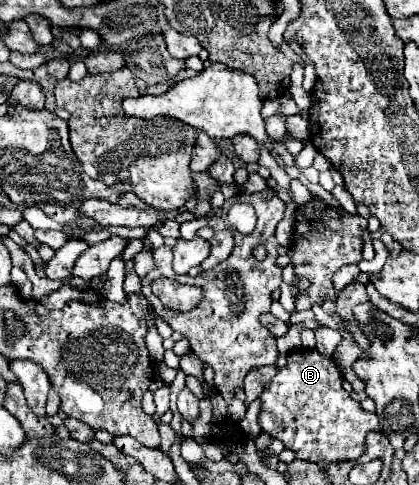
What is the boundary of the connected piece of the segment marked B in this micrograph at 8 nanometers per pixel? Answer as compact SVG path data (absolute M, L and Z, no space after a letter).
M297 350L287 356L287 364L279 368L273 380L261 392L263 410L259 412L259 426L271 438L279 438L287 450L295 452L295 458L315 462L315 464L331 464L357 460L365 452L365 438L369 432L381 432L377 414L365 412L359 402L355 402L341 386L343 376L333 362L333 358L321 356L317 350Z

